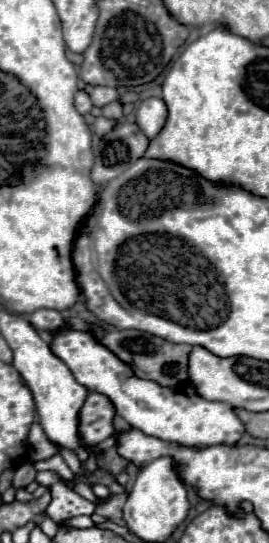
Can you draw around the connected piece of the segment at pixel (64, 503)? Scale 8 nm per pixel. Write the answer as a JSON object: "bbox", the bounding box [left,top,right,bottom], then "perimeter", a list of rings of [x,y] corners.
{"bbox":[37,471,95,525],"perimeter":[[[39,471],[37,473],[37,483],[53,489],[53,499],[51,499],[45,513],[57,525],[61,525],[67,519],[77,517],[77,515],[93,515],[95,513],[95,505],[89,503],[87,499],[75,495],[71,491],[71,487],[59,479],[59,475],[55,475],[51,471]]]}

